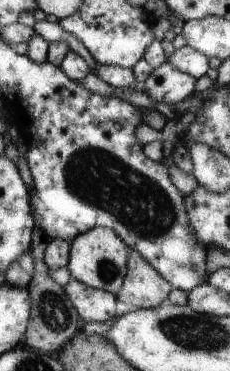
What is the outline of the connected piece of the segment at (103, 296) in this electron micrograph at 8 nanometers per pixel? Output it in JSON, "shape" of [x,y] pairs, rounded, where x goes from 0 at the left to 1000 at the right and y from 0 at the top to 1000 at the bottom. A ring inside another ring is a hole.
{"shape":[[[317,749],[283,779],[309,825],[374,871],[465,868],[504,857],[513,801],[491,790],[396,776]]]}

